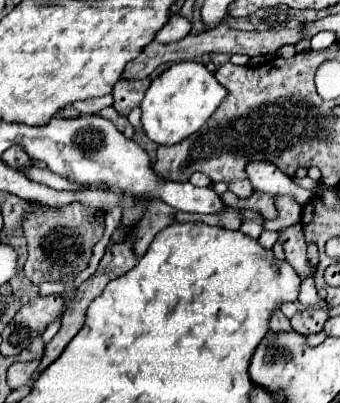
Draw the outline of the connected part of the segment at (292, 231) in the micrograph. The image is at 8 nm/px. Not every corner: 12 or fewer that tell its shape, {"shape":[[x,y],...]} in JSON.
{"shape":[[302,224],[282,230],[286,260],[302,280],[314,274]]}

